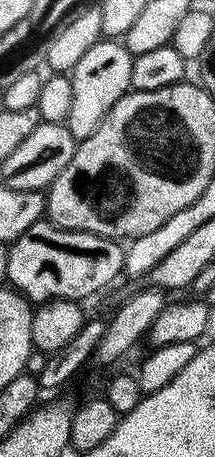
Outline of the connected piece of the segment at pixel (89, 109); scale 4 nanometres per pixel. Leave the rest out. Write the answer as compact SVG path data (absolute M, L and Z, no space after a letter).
M103 38L97 40L88 50L84 50L84 58L76 62L72 73L74 97L68 127L75 141L87 140L104 118L106 111L114 105L114 101L123 96L124 86L129 85L132 78L133 61L134 57L126 49L125 43L117 39Z

